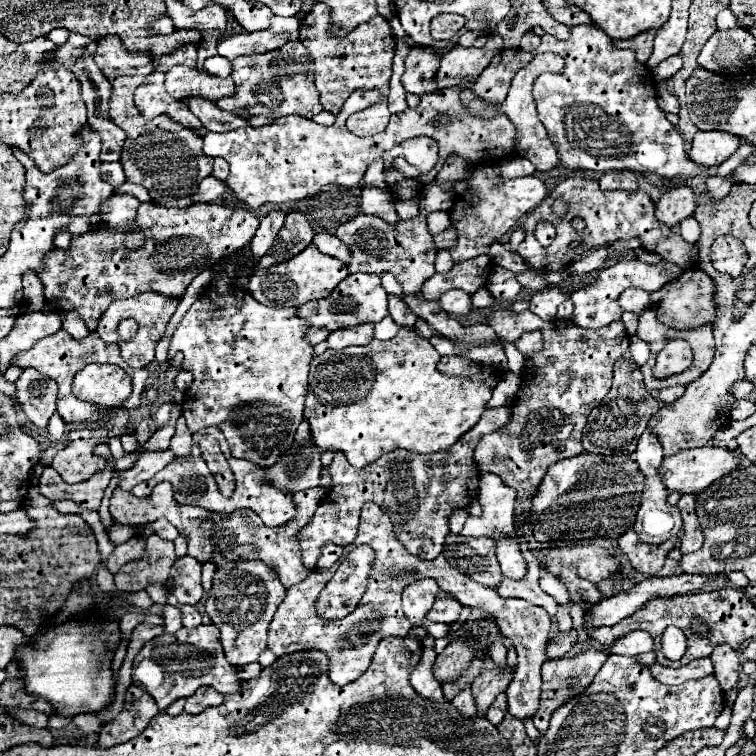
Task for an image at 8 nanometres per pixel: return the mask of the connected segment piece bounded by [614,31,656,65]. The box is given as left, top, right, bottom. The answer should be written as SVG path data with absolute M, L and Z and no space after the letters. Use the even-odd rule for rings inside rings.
M644 31L632 39L626 41L614 41L616 47L620 49L632 49L638 55L638 61L644 65L648 61L648 55L652 53L652 39L654 39L656 31Z

